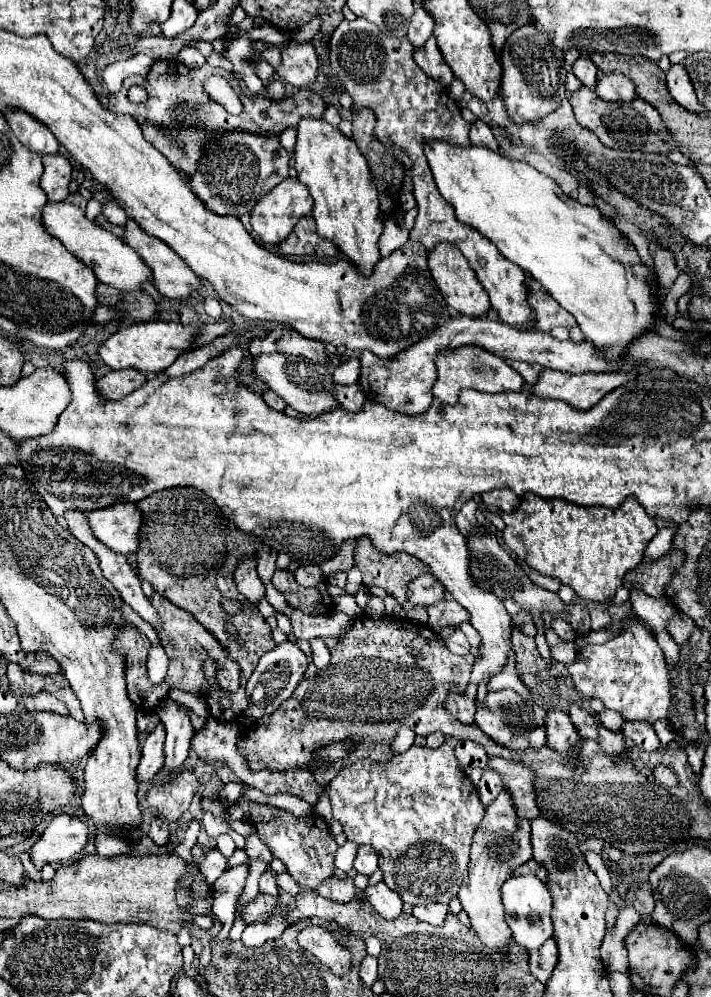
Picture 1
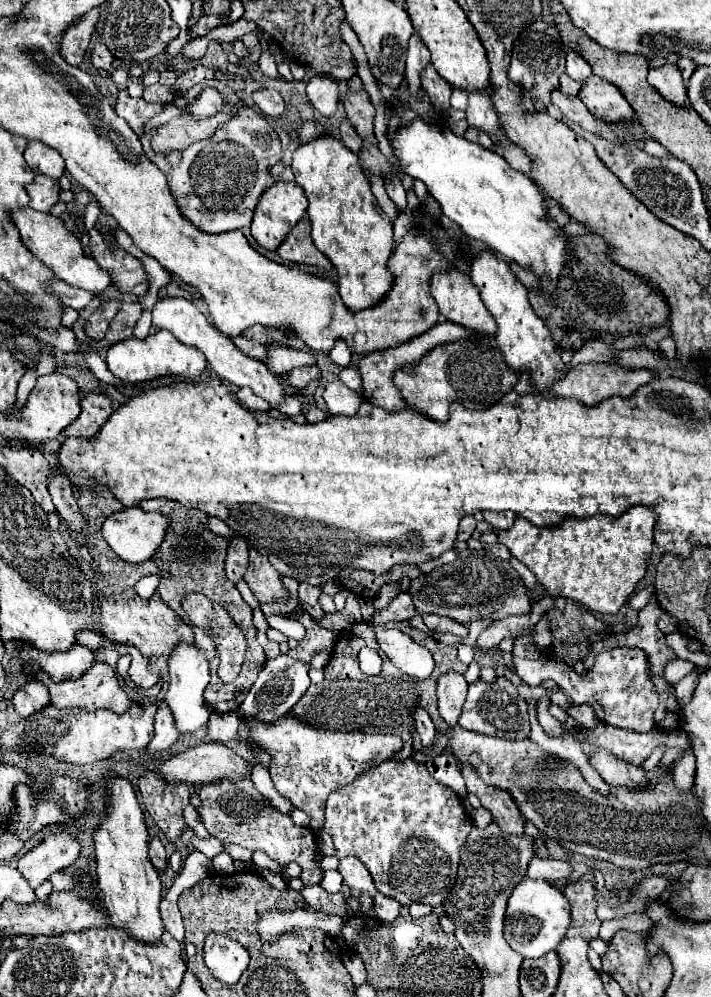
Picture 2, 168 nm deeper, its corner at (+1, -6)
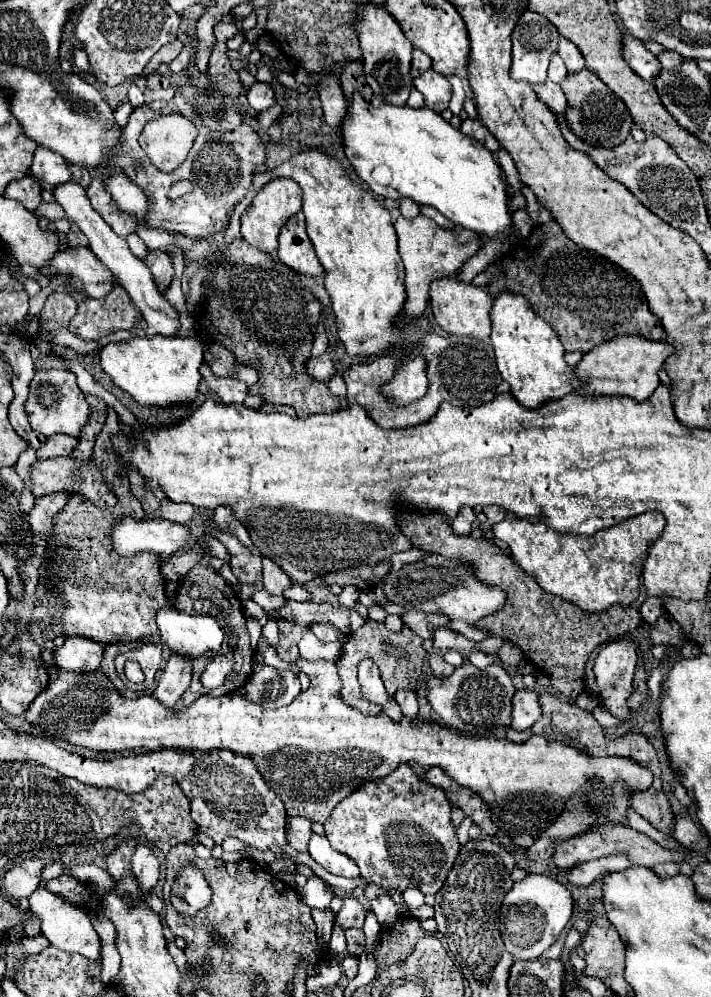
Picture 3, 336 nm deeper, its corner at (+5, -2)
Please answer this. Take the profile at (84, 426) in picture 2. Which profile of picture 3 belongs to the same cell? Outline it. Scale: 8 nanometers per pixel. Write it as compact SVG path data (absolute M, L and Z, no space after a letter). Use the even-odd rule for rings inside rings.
M54 434L46 440L46 444L40 446L40 450L36 452L38 458L54 458L54 456L68 456L72 452L72 448L78 444L80 440L68 434Z

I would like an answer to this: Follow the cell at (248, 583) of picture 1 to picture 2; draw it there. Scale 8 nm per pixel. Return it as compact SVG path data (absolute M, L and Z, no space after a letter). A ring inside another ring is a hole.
M232 534L228 538L228 556L226 556L226 576L232 582L242 580L248 568L248 544L242 536Z

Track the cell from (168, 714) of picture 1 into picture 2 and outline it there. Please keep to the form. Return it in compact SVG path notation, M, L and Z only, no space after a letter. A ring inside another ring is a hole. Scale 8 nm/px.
M178 642L176 648L172 648L172 652L170 652L168 666L170 666L170 686L168 686L166 698L162 702L158 702L158 706L166 704L174 714L176 728L182 734L190 734L190 732L198 730L200 726L204 726L210 716L210 710L206 708L204 696L202 696L204 688L210 682L208 658L204 652L200 652L200 648L194 642Z

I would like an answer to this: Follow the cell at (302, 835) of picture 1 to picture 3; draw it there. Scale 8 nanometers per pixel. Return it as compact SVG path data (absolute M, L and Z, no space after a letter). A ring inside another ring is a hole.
M208 750L196 754L196 768L188 774L192 782L190 792L190 816L200 826L200 832L208 834L216 844L234 836L246 846L258 850L270 850L272 844L286 846L286 810L276 792L262 780L256 764L250 756L236 754L232 750Z

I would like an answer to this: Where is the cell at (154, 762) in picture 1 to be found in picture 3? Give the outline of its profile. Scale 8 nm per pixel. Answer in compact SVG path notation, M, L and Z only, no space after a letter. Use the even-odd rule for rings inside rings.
M170 656L152 696L166 708L174 710L182 694L188 690L190 678L192 678L192 664L188 664L188 660L176 660L176 656Z

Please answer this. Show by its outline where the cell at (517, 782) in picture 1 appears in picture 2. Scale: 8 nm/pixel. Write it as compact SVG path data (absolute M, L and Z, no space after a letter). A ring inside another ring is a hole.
M460 762L458 768L464 776L468 794L478 796L482 806L492 814L494 824L498 824L498 828L502 832L522 836L524 834L524 820L520 816L520 810L516 808L516 802L512 800L512 796L500 788L492 788L492 786L484 784L480 780L480 776L468 764Z

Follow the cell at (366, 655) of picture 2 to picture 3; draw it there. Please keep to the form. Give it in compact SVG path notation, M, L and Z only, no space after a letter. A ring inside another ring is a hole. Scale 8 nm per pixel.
M364 658L360 664L358 664L358 680L360 680L360 686L362 686L362 694L366 696L366 700L370 702L380 702L384 706L384 712L394 720L394 722L400 722L402 712L400 712L400 706L388 696L386 688L384 688L384 682L380 678L380 670L378 666L370 660L370 658Z

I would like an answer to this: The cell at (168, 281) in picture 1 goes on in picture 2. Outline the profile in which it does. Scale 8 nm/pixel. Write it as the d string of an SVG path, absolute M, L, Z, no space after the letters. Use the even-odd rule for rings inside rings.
M92 198L90 204L86 206L84 214L84 224L90 234L90 250L92 258L104 268L106 272L112 272L112 282L118 286L120 292L130 292L136 296L144 296L148 292L148 276L134 256L130 256L126 250L116 246L114 250L108 248L104 242L102 234L94 228L94 217L99 217L101 209L97 206L96 200Z

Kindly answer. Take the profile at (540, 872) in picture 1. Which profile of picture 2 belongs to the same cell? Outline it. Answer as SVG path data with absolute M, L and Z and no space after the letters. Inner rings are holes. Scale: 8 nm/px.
M532 858L528 866L528 878L542 878L546 882L560 880L560 878L570 878L572 874L572 864L562 862L562 860L550 860L550 858Z

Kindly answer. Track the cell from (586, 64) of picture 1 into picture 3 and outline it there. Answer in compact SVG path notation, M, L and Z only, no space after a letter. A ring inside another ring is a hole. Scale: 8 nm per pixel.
M560 36L558 54L560 54L560 58L564 60L564 64L566 64L568 72L580 72L580 70L584 68L584 56L580 54L578 46L576 46L576 44L572 44L570 40L562 38L562 36Z

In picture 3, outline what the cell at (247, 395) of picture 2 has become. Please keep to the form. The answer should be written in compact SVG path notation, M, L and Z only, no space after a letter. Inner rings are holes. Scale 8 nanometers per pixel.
M206 364L200 368L200 374L206 378L210 390L216 392L224 404L242 404L246 400L248 386L244 382L236 378L218 378Z

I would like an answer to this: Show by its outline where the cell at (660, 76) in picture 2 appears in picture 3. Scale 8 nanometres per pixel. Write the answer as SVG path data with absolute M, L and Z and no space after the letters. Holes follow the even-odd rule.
M624 34L624 58L628 60L630 68L644 80L654 80L662 66L660 66L660 60L648 52L644 48L644 44L640 44L640 40Z

